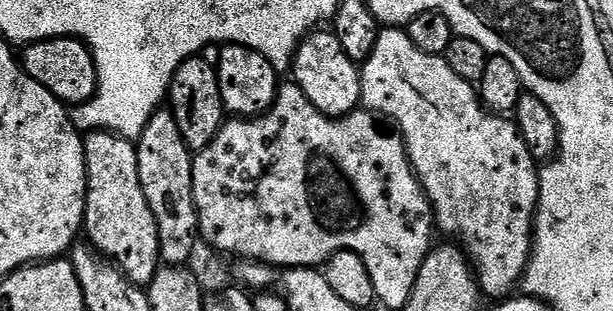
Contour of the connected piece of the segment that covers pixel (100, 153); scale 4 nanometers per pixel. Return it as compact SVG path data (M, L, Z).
M95 130L84 139L88 166L88 196L84 210L83 234L103 258L120 268L136 287L147 288L162 266L158 221L146 201L138 173L137 144L108 131Z

